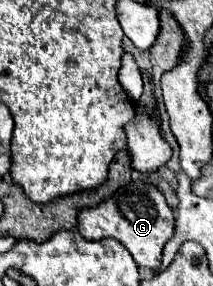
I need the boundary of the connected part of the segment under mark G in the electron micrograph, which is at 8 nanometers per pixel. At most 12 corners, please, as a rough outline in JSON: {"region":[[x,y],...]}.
{"region":[[137,179],[79,213],[89,241],[113,237],[157,269],[173,211]]}

